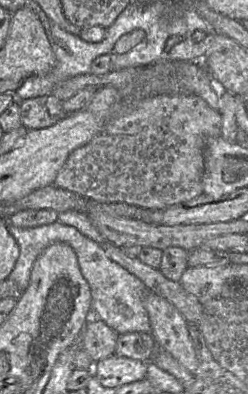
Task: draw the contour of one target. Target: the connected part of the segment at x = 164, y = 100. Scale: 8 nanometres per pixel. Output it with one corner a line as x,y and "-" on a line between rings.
193,93
155,95
141,100
130,112
108,121
100,132
84,146
70,153
53,185
70,191
82,198
100,203
125,203
146,209
164,209
169,206
189,201
202,194
204,175
204,148
209,139
221,136
222,116
219,111
211,108
201,97

